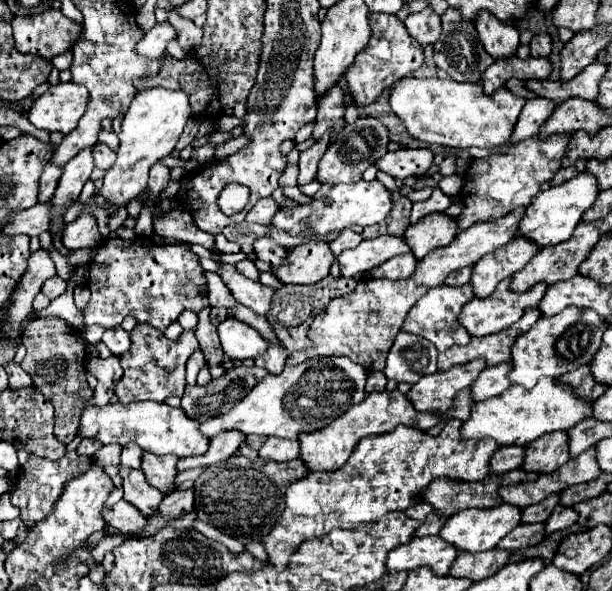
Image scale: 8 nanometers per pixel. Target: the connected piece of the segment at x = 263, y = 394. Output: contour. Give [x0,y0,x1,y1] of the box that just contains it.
[200,357,368,439]

